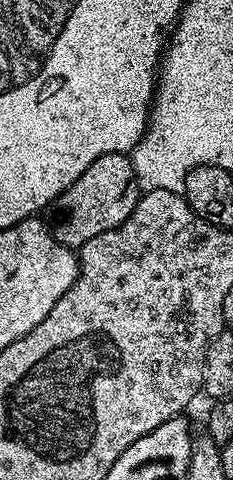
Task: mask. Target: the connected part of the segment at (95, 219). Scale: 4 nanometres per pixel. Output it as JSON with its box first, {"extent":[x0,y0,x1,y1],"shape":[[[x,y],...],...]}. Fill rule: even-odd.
{"extent":[46,154,141,248],"shape":[[[107,154],[94,160],[94,164],[90,164],[90,168],[86,168],[86,172],[66,188],[66,192],[52,201],[46,214],[48,229],[58,244],[79,248],[86,244],[86,240],[94,240],[94,236],[102,236],[102,232],[118,228],[118,224],[134,212],[141,193],[131,157],[128,154]]]}

